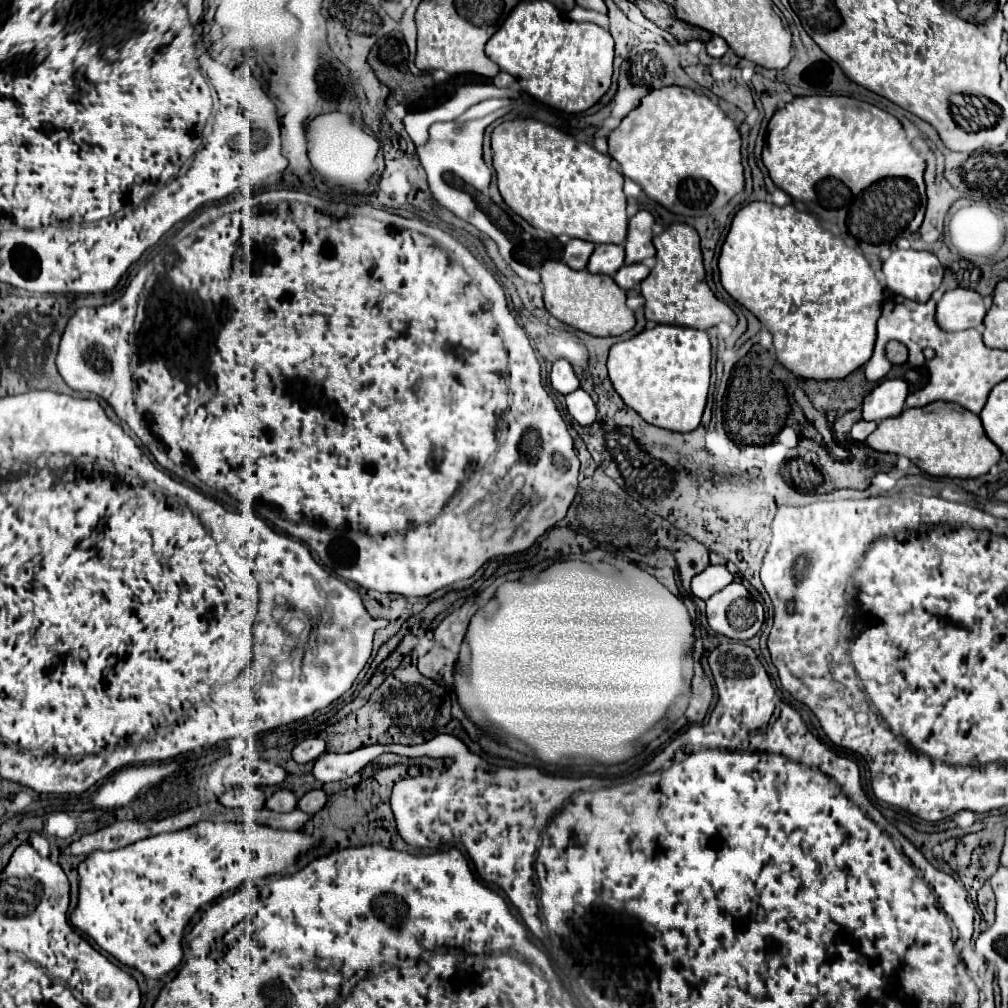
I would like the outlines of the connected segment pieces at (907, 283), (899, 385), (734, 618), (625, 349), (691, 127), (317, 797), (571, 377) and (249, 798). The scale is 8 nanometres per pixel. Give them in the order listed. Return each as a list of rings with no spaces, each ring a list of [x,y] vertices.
[[[893,250],[883,262],[887,288],[915,302],[925,302],[943,280],[943,266],[931,252]]]
[[[885,380],[863,400],[863,420],[881,422],[885,418],[897,416],[907,398],[907,382],[905,380]]]
[[[731,582],[707,600],[707,622],[713,632],[731,640],[753,638],[765,620],[763,606],[749,594],[749,590]]]
[[[657,324],[625,342],[613,344],[607,368],[617,394],[645,422],[677,432],[691,432],[699,426],[711,376],[711,344],[703,330]]]
[[[669,86],[649,92],[649,96],[623,118],[619,128],[609,134],[609,156],[619,162],[623,176],[635,180],[651,200],[681,216],[707,216],[709,212],[723,208],[745,184],[737,124],[707,96],[697,96],[689,88]]]
[[[311,790],[303,798],[299,798],[297,808],[307,814],[317,814],[325,806],[325,802],[327,802],[327,796],[323,790]]]
[[[557,360],[551,370],[551,386],[559,394],[571,394],[579,388],[579,380],[567,360]]]
[[[233,788],[227,790],[219,802],[225,808],[241,808],[241,810],[261,810],[265,806],[265,794],[259,788]]]

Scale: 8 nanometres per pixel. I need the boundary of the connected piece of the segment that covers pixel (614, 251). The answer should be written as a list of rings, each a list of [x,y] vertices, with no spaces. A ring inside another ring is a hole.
[[[597,244],[587,270],[593,274],[615,274],[623,266],[625,250],[621,244]]]

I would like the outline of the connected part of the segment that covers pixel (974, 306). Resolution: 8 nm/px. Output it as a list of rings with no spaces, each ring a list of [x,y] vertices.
[[[967,288],[947,290],[937,302],[935,320],[945,332],[957,332],[967,328],[977,328],[985,316],[983,298]]]

